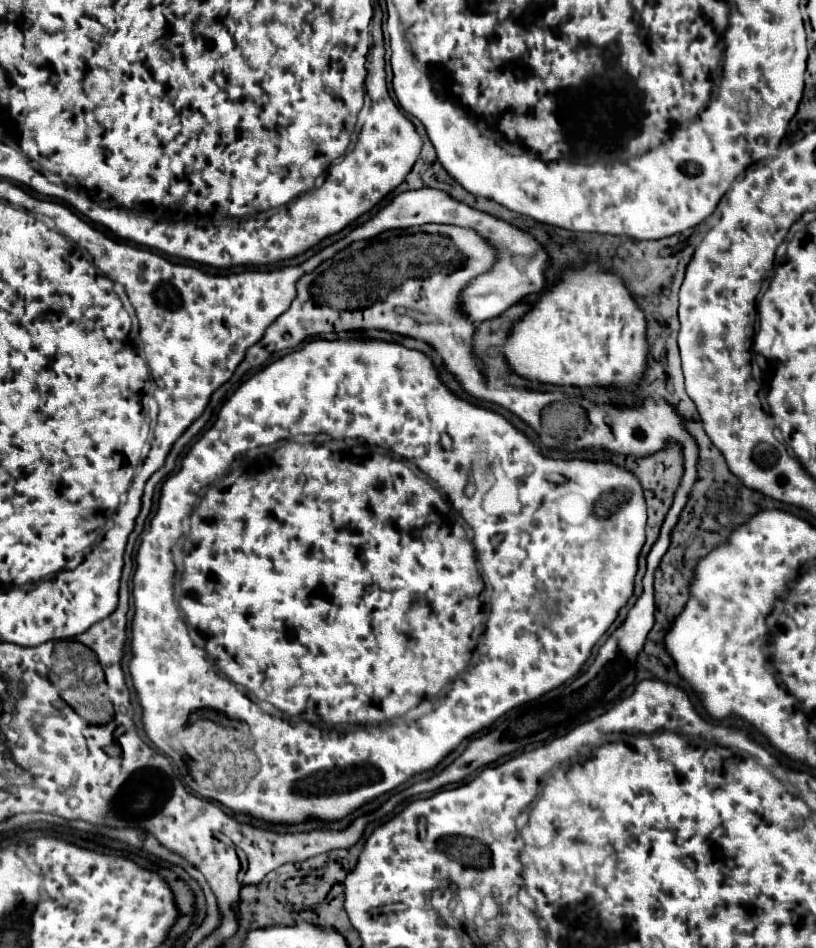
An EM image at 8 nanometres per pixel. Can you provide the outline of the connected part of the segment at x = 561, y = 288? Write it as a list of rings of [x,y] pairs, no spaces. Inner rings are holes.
[[[597,264],[579,270],[565,270],[555,288],[541,294],[533,310],[515,324],[505,342],[505,356],[511,368],[525,378],[555,386],[631,386],[645,370],[649,347],[645,342],[645,316],[631,298],[623,282],[611,272],[603,272]]]

